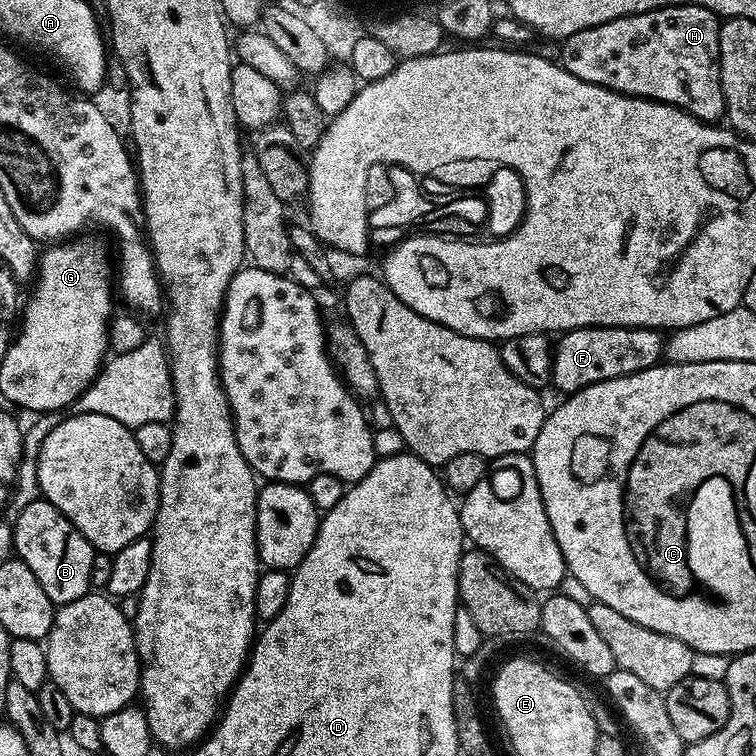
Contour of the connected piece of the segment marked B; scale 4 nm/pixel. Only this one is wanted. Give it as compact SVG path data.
M43 498L32 501L16 515L13 528L17 557L33 570L53 605L67 606L89 593L95 548L52 503Z

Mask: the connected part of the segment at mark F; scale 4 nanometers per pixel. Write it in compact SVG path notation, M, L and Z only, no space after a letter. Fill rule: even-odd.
M572 328L555 341L551 387L564 392L560 394L571 394L594 382L654 368L664 356L665 339L665 333L654 328Z

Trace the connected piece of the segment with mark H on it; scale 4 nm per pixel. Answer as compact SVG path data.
M673 2L668 8L655 8L649 12L642 14L634 14L633 16L623 16L622 18L614 18L610 22L602 22L602 26L594 26L586 30L578 30L578 34L567 36L559 45L560 56L559 63L570 74L574 74L574 78L582 78L582 82L594 82L594 86L602 86L609 88L615 92L621 92L627 96L641 96L647 100L660 100L663 104L669 104L675 108L681 108L682 111L690 113L694 118L705 122L716 122L725 115L724 111L724 91L720 85L720 25L721 17L717 13L712 12L706 6L698 6L695 2L688 4L680 4Z

